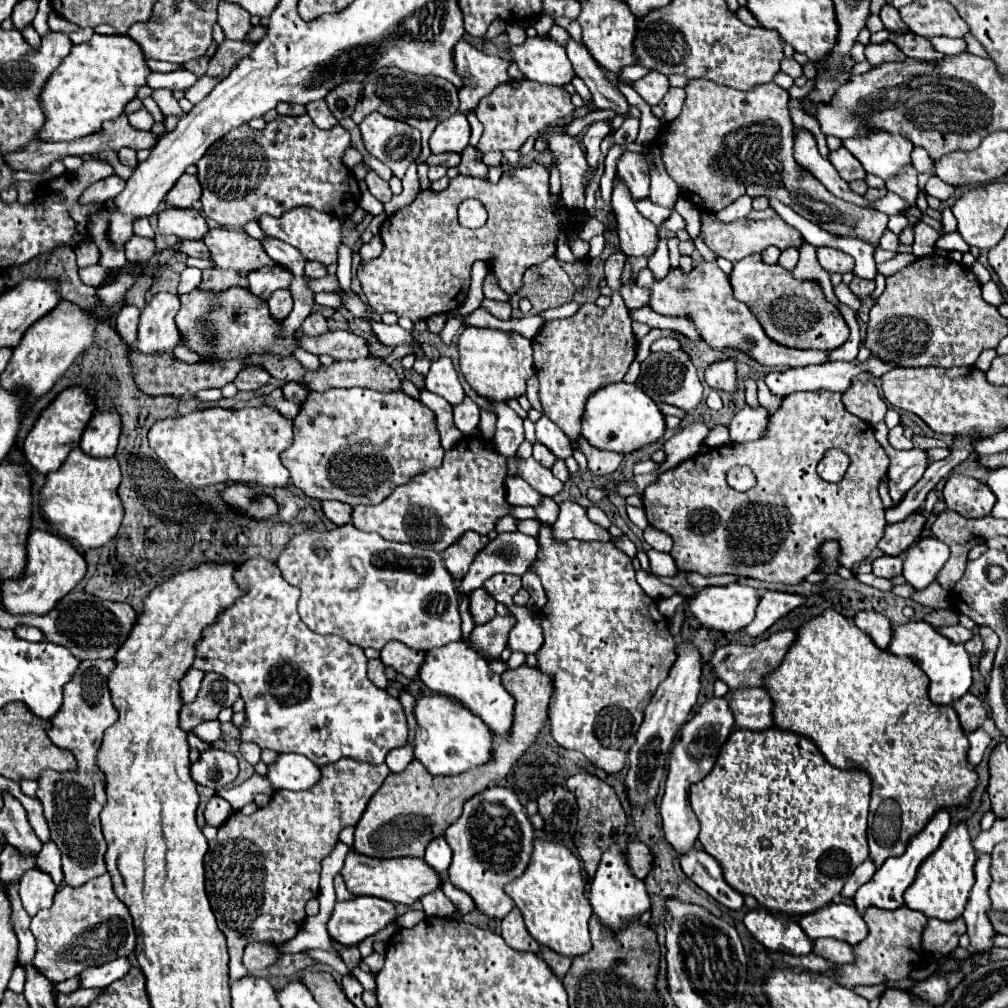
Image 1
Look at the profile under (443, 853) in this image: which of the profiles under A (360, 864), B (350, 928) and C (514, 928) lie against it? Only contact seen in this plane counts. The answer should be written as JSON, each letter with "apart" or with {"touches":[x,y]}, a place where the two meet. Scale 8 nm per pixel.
{"A":{"touches":[431,867]},"B":"apart","C":"apart"}

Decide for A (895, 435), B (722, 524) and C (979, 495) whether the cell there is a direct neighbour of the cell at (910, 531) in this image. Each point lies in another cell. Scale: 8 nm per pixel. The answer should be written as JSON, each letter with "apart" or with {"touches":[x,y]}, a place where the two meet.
{"A":"apart","B":{"touches":[882,536]},"C":"apart"}

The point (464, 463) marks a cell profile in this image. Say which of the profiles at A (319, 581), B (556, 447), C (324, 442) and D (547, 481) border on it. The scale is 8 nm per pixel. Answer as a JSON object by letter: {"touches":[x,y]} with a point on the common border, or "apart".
{"A":{"touches":[392,540]},"B":"apart","C":{"touches":[402,484]},"D":{"touches":[506,466]}}

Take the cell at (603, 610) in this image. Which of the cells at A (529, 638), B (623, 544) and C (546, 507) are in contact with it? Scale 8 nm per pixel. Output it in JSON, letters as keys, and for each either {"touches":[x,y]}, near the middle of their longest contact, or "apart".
{"A":{"touches":[541,629]},"B":{"touches":[619,549]},"C":{"touches":[546,524]}}

